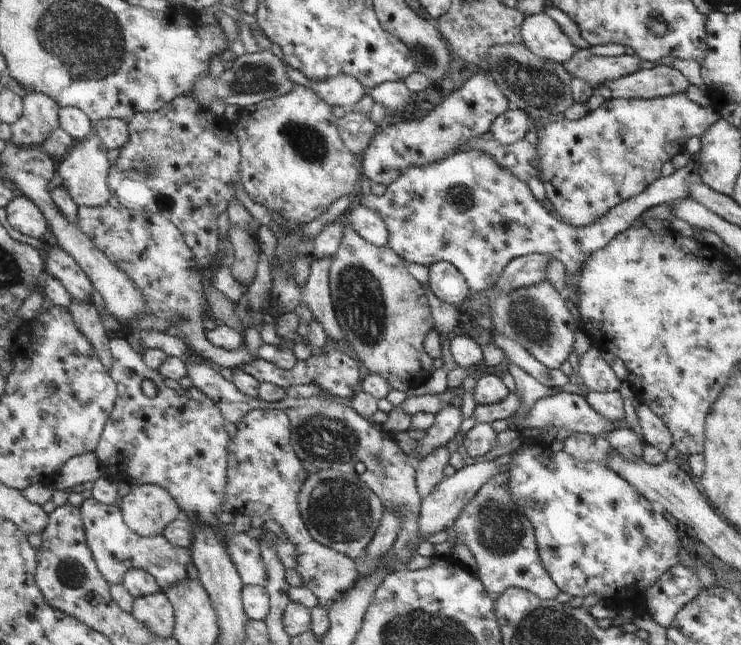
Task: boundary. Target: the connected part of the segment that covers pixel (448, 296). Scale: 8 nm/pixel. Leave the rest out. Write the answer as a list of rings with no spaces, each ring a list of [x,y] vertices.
[[[437,262],[429,268],[429,282],[431,282],[431,292],[447,302],[449,306],[463,308],[463,302],[471,298],[469,284],[463,278],[463,274],[449,262]]]

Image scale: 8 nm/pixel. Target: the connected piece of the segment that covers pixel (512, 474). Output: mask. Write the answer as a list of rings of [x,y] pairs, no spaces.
[[[531,444],[531,446],[521,446],[515,450],[513,454],[513,460],[511,464],[507,466],[507,472],[509,472],[509,482],[507,482],[507,488],[517,504],[517,510],[521,514],[525,514],[525,518],[529,520],[529,524],[533,522],[533,532],[537,530],[537,550],[541,550],[541,562],[545,562],[545,572],[549,574],[549,580],[553,582],[553,586],[557,588],[559,594],[567,594],[569,598],[587,598],[587,596],[597,596],[597,600],[605,602],[609,606],[609,610],[631,610],[633,614],[633,620],[639,618],[639,616],[645,616],[647,614],[647,602],[645,602],[645,594],[649,590],[649,586],[653,586],[661,574],[667,574],[669,568],[673,566],[679,566],[681,564],[681,558],[685,556],[683,548],[681,548],[681,538],[677,534],[677,528],[675,524],[669,524],[663,514],[655,512],[653,510],[653,504],[649,504],[647,500],[643,500],[625,480],[621,480],[619,476],[615,476],[609,468],[601,466],[601,464],[595,464],[595,462],[579,462],[579,460],[573,460],[569,458],[567,454],[563,452],[551,452],[549,446],[545,444]]]

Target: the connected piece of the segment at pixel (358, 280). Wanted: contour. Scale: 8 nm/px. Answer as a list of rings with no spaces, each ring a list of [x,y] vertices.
[[[347,224],[343,228],[341,246],[329,264],[329,290],[335,316],[345,334],[345,340],[371,374],[385,376],[391,382],[393,390],[401,392],[419,388],[427,382],[433,370],[433,360],[429,352],[425,352],[423,340],[429,338],[431,330],[437,330],[437,324],[433,322],[433,308],[429,304],[425,288],[409,274],[405,260],[397,256],[391,246],[373,246],[365,238],[361,238],[353,226]]]

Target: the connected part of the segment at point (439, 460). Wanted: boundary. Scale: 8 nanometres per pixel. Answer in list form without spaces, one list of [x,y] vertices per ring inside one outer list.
[[[439,446],[437,450],[429,452],[427,456],[423,456],[415,468],[417,468],[417,476],[415,476],[415,482],[417,482],[417,490],[419,490],[419,496],[425,498],[433,492],[433,488],[445,478],[443,470],[445,466],[449,464],[449,448],[447,446]]]

